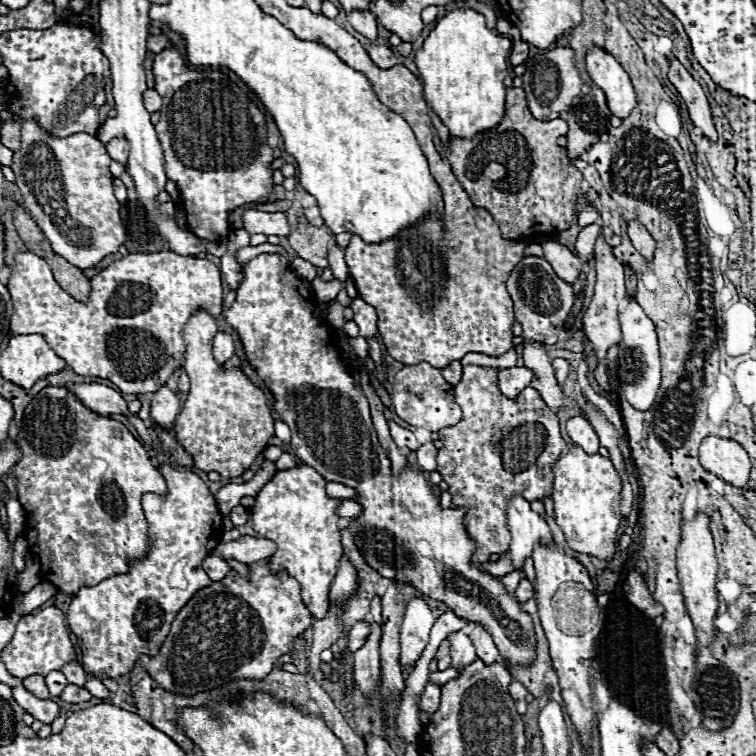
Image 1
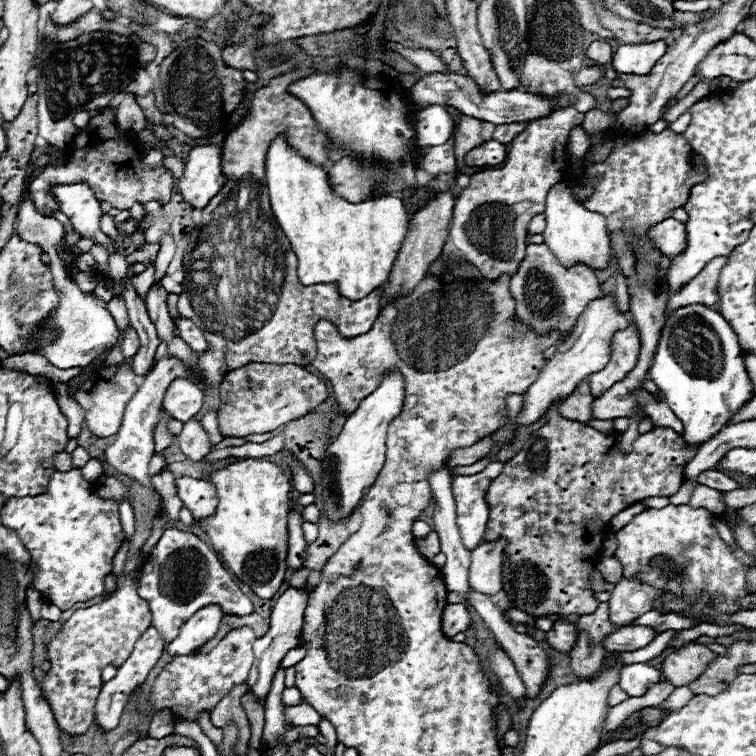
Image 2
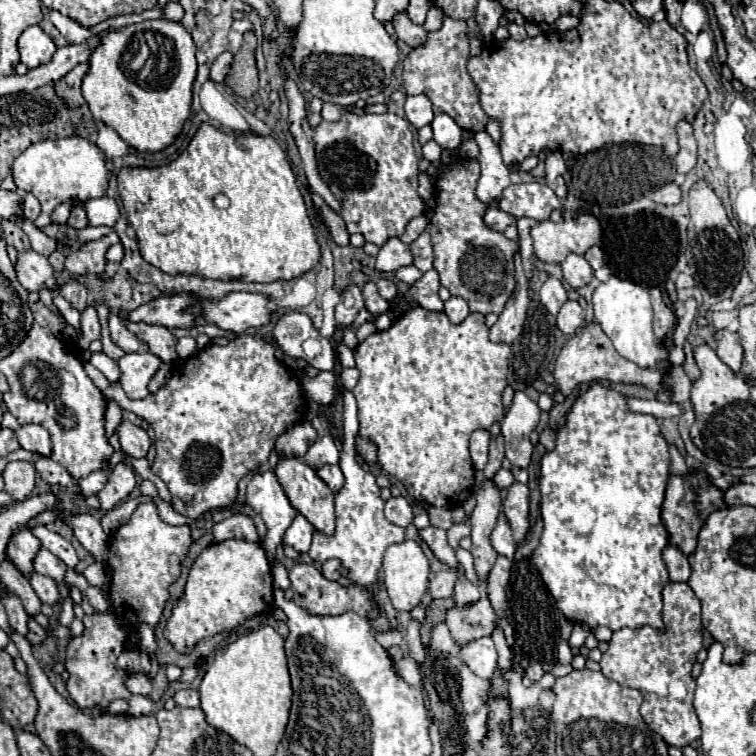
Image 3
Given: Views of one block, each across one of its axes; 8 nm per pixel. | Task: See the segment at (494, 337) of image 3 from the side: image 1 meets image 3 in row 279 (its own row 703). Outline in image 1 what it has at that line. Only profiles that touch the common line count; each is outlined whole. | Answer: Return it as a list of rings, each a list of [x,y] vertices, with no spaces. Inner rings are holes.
[[[512,682],[510,684],[510,696],[514,698],[514,702],[516,702],[516,708],[518,708],[518,712],[520,714],[524,714],[526,712],[526,694],[528,694],[528,690],[520,684],[520,682]]]

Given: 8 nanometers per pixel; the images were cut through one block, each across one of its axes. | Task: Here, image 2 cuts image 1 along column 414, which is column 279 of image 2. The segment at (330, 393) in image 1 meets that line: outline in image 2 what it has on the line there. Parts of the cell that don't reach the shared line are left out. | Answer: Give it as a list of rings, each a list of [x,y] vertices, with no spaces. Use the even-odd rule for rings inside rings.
[[[250,458],[244,462],[230,462],[216,470],[210,480],[218,486],[216,514],[204,522],[212,550],[258,598],[272,600],[288,572],[288,512],[292,508],[288,500],[288,478],[280,466]]]

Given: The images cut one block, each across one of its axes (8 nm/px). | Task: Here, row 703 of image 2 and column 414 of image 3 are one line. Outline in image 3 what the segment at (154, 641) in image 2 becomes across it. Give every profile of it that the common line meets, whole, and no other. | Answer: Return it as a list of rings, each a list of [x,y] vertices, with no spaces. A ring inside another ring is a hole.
[[[420,94],[420,96],[408,96],[406,104],[404,104],[404,110],[406,110],[406,118],[410,120],[410,124],[416,130],[424,128],[426,124],[430,124],[434,120],[432,104],[430,104],[430,100],[424,94]]]

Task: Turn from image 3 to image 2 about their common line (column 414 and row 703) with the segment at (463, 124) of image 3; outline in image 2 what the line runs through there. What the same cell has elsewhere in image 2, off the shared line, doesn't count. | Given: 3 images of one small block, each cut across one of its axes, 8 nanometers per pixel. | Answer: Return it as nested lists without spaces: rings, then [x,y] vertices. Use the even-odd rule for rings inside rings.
[[[142,564],[130,572],[126,582],[112,594],[112,598],[96,606],[76,610],[48,644],[48,658],[52,668],[46,672],[40,688],[46,702],[54,710],[60,730],[72,738],[86,734],[92,726],[96,696],[102,690],[102,670],[108,664],[114,664],[116,668],[122,666],[130,656],[136,640],[152,626],[150,606],[136,592],[136,574],[140,568]]]

